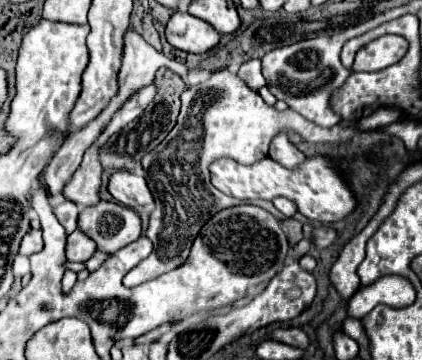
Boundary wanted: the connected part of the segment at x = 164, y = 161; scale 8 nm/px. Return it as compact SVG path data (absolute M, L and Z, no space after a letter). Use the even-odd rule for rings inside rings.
M228 68L212 72L212 76L198 86L186 88L180 100L182 108L176 126L162 140L162 144L158 144L158 148L142 158L146 180L156 200L156 208L150 214L150 224L146 230L146 236L154 244L154 252L126 274L126 286L154 280L160 274L166 274L184 264L194 238L208 222L208 218L224 208L242 204L238 198L224 196L218 188L212 186L208 168L214 160L226 156L240 160L242 164L252 164L254 160L262 160L268 156L268 146L276 134L290 130L298 132L306 142L342 146L356 134L386 128L402 116L396 108L380 108L374 114L356 120L354 126L338 124L334 128L320 128L294 110L278 112Z

